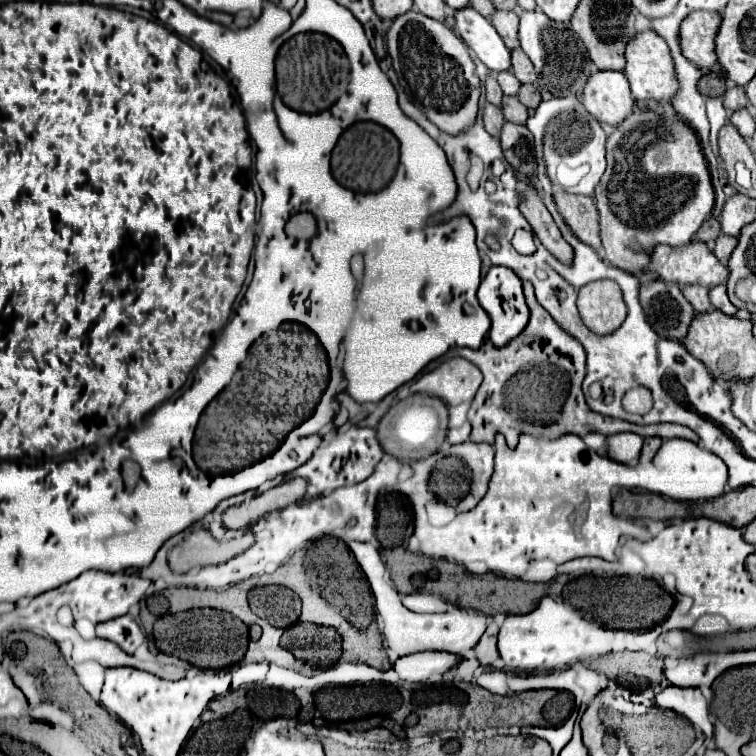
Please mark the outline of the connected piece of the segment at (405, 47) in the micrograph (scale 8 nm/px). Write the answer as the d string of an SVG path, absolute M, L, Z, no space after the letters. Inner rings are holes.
M414 10L404 12L386 32L386 48L392 66L400 66L400 74L404 74L408 82L410 100L414 102L416 96L416 102L430 122L448 134L460 134L474 124L480 80L466 46L448 26Z

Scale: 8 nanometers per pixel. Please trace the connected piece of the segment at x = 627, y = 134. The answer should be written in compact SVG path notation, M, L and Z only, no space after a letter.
M634 110L612 130L606 140L606 158L608 168L596 190L600 238L608 260L636 274L648 266L648 256L634 254L634 242L644 250L654 244L688 244L712 212L714 188L708 162L698 136L684 120L674 112L662 116L652 110Z

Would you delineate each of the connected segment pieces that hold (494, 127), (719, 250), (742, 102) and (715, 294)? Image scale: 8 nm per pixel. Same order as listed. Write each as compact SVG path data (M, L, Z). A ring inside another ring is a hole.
M486 104L482 110L482 120L484 120L484 128L486 132L490 132L490 136L498 136L500 128L504 124L504 116L502 110L494 104Z
M720 234L712 252L714 252L714 256L716 256L722 264L726 264L726 262L728 262L728 258L730 258L730 254L732 254L732 250L736 248L736 244L738 244L738 240L736 240L734 236Z
M732 86L732 88L728 88L728 90L724 92L722 102L724 102L724 108L726 108L726 110L734 112L734 110L738 110L738 108L746 108L748 98L746 98L746 92L744 92L742 86Z
M714 286L710 288L710 302L716 310L728 314L728 316L734 316L736 314L736 306L728 300L728 294L726 294L726 286Z

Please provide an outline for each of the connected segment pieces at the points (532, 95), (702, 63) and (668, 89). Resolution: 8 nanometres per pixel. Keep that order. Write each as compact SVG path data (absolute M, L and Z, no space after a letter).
M522 84L520 90L518 90L518 100L520 100L526 108L534 110L536 104L540 102L540 92L538 92L532 84Z
M690 12L680 24L682 54L698 68L712 68L716 62L714 38L720 22L718 12Z
M654 30L638 32L638 36L634 36L634 40L630 40L630 46L626 46L624 74L630 82L632 96L636 100L654 98L654 100L666 100L668 102L678 90L678 80L676 80L676 72L674 72L668 44Z

